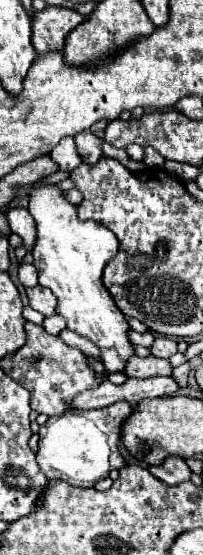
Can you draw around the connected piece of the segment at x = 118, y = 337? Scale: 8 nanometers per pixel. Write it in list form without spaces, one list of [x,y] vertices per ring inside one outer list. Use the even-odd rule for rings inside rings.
[[[57,186],[33,190],[33,196],[29,198],[29,212],[37,224],[33,264],[39,270],[39,284],[49,288],[57,298],[55,312],[67,322],[69,330],[85,336],[101,350],[105,372],[125,374],[129,358],[135,356],[135,346],[129,340],[125,314],[121,314],[101,280],[105,264],[119,252],[119,240],[109,228],[97,222],[81,222],[75,206],[63,198],[63,192]]]

